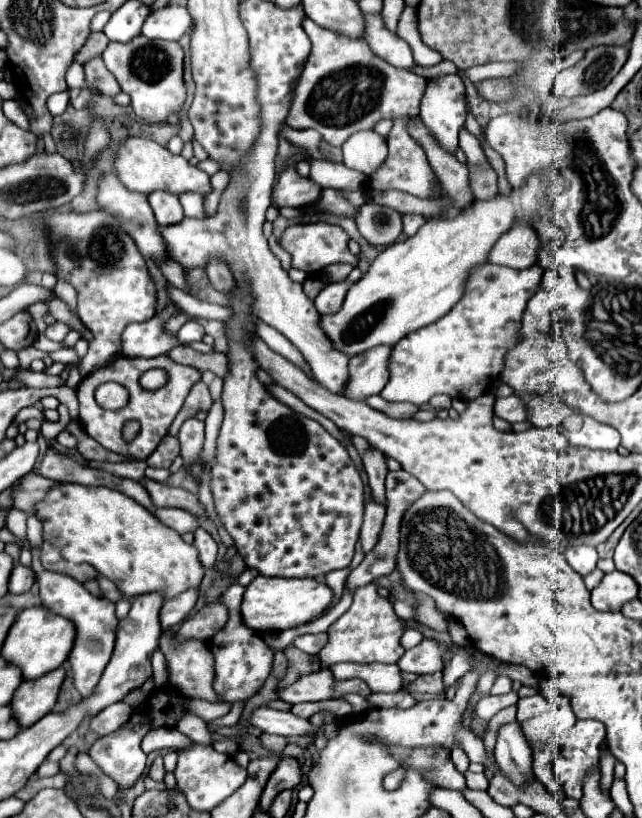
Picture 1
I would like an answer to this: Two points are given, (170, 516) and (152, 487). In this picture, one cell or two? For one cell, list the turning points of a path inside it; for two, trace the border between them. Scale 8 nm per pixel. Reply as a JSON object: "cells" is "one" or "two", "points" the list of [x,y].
{"cells":"two","points":[[155,508],[177,507],[178,509],[185,509],[186,511],[190,511],[190,513],[193,513],[195,516],[197,516],[197,518],[200,519]]}

